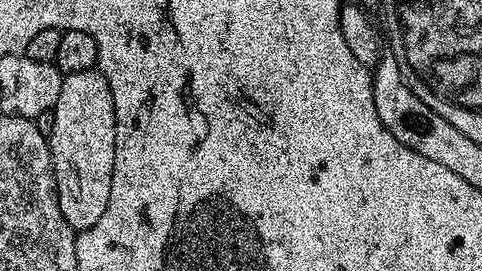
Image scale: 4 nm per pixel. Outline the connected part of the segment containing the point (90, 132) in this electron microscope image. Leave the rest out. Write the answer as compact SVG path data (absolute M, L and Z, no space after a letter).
M87 66L78 73L63 75L60 98L56 98L49 120L50 157L60 214L64 214L64 222L68 222L75 233L83 232L96 226L100 214L108 210L108 198L112 194L116 110L112 102L112 90L104 74Z

